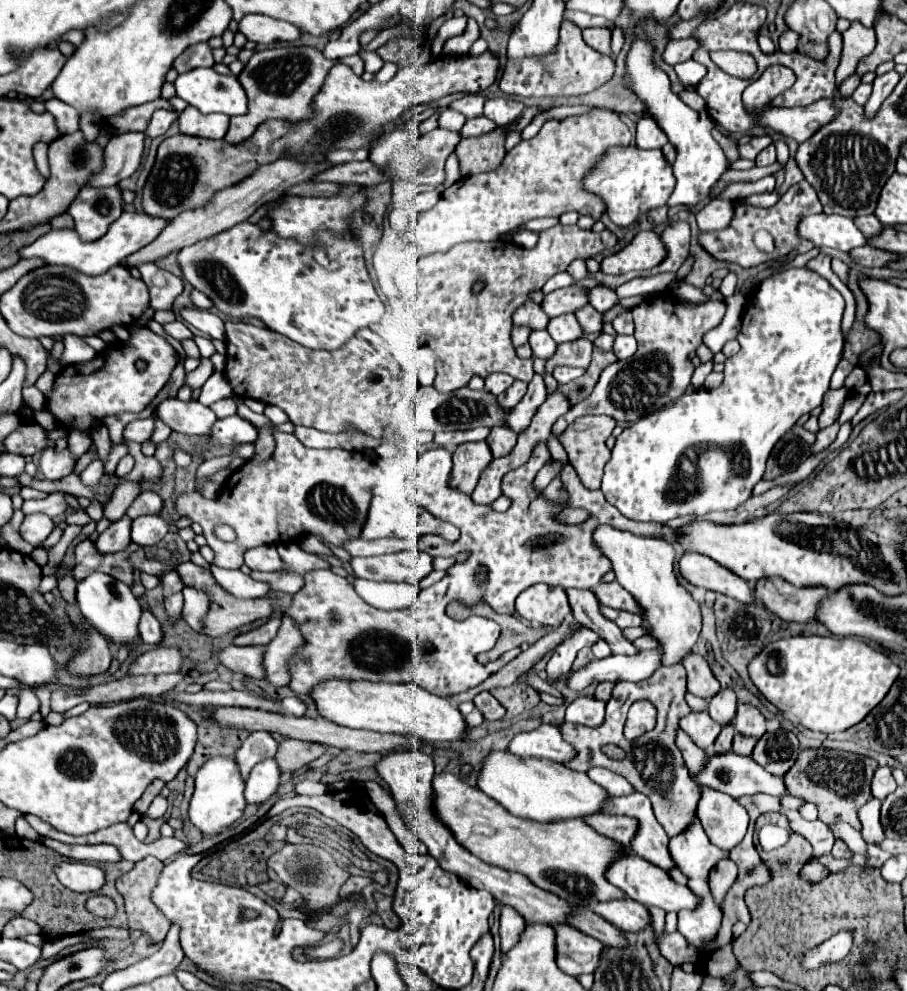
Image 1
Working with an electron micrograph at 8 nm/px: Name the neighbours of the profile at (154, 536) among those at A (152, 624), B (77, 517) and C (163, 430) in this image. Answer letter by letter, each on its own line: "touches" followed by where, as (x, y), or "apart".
A: apart
B: apart
C: apart

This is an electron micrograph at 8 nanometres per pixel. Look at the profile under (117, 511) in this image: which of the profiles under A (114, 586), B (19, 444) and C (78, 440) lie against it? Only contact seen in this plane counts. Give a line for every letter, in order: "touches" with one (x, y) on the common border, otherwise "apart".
A: apart
B: apart
C: apart

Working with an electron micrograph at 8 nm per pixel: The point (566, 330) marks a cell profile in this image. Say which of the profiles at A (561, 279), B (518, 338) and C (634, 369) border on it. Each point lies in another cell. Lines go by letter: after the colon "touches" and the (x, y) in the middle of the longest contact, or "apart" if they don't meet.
A: apart
B: apart
C: apart

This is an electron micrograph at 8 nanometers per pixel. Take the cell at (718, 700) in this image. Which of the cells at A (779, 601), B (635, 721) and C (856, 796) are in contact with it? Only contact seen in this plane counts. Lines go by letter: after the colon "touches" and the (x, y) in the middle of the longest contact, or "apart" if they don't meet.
A: apart
B: apart
C: apart

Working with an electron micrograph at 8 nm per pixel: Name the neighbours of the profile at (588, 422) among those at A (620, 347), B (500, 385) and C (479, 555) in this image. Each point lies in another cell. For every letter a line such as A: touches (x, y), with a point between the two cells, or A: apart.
A: apart
B: apart
C: touches (581, 479)

